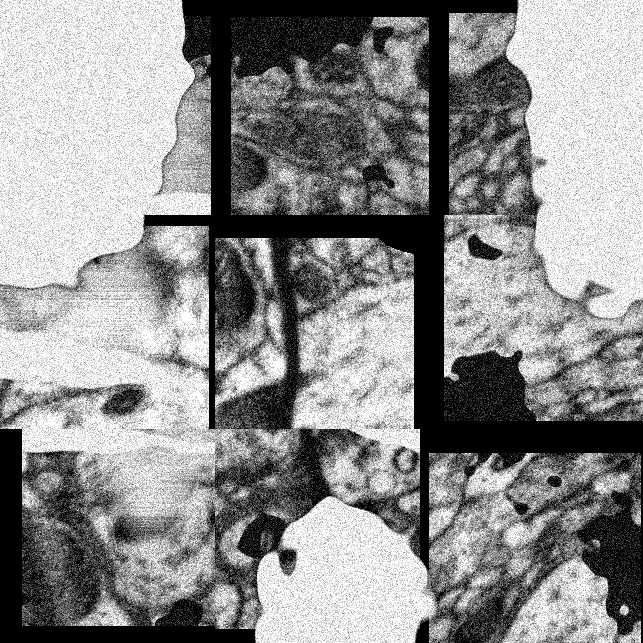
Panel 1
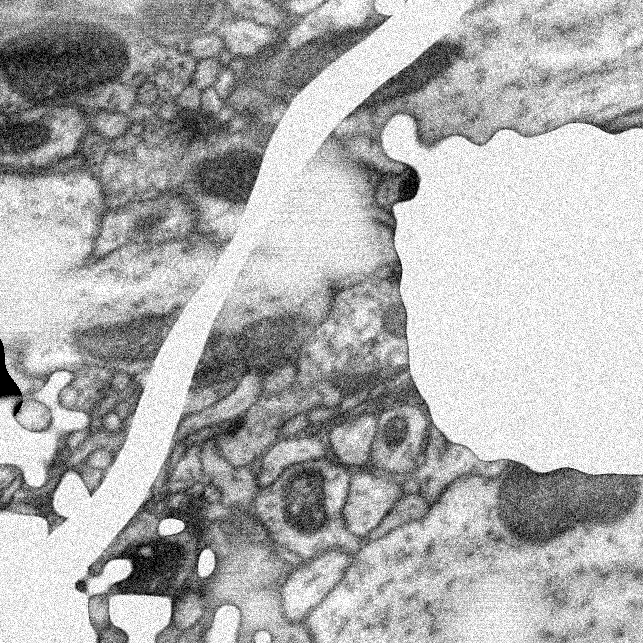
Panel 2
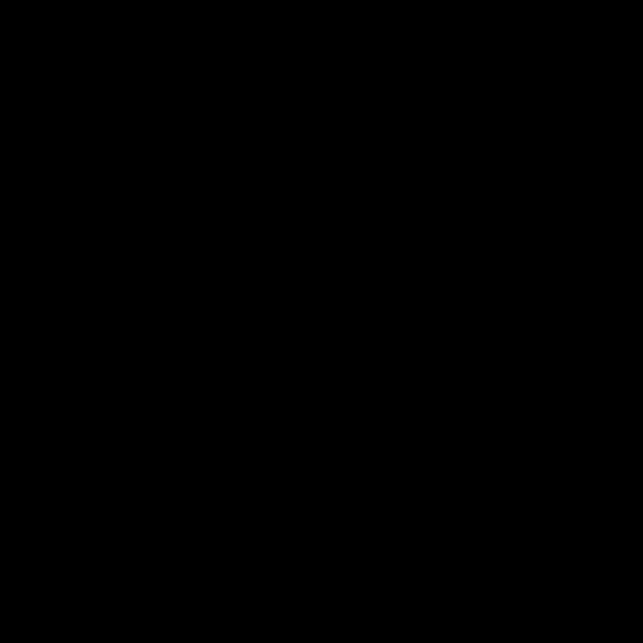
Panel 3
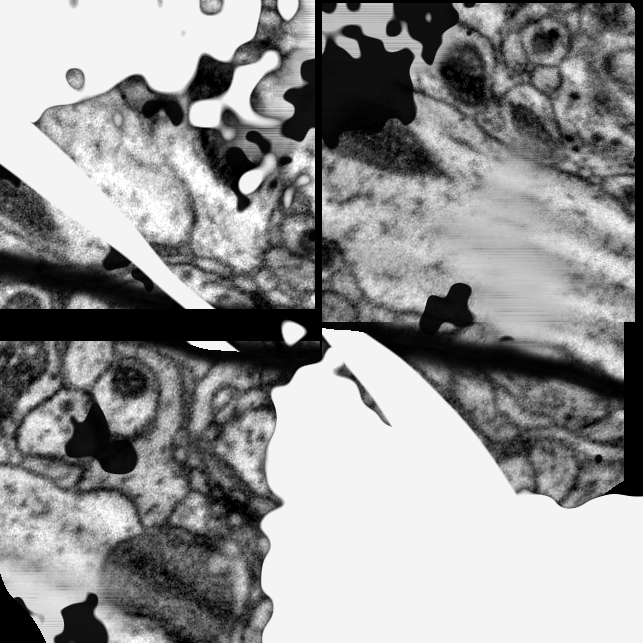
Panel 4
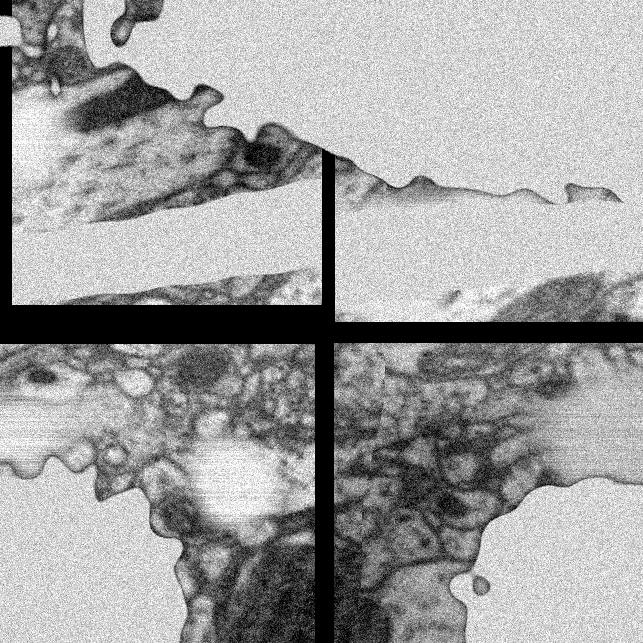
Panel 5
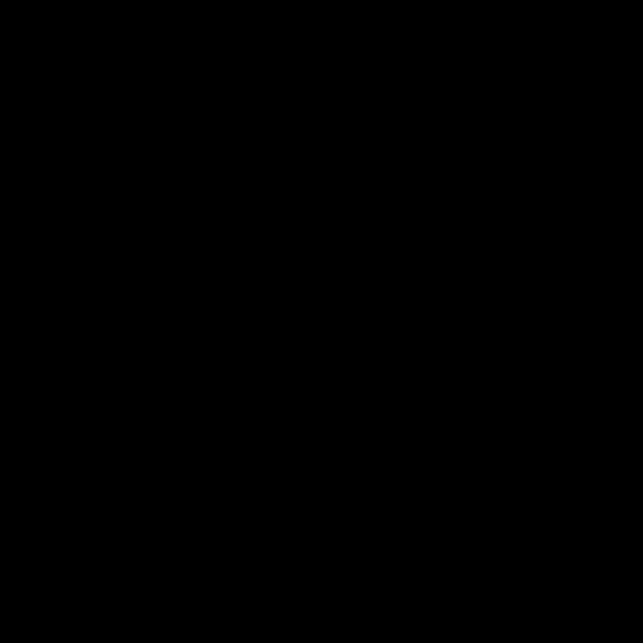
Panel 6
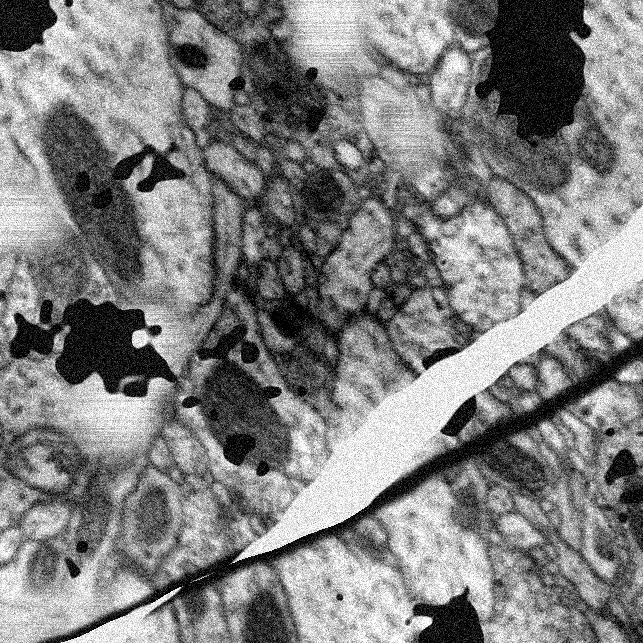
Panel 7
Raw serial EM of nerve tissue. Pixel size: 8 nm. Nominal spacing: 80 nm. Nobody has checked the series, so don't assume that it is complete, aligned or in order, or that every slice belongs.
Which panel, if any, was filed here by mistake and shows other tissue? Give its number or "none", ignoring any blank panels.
none

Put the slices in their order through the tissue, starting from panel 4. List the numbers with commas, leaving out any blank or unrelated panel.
4, 2, 1, 5, 7

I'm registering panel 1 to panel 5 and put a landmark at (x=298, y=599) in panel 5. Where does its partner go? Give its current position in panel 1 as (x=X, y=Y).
(x=27, y=571)

